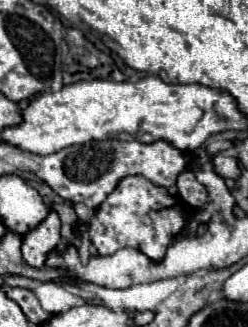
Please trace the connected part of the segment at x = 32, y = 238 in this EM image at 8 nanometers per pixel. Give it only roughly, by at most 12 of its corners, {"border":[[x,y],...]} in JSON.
{"border":[[51,211],[23,241],[27,265],[45,267],[61,243],[59,215]]}

